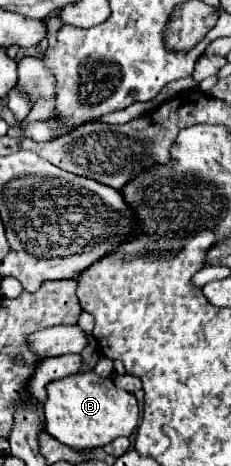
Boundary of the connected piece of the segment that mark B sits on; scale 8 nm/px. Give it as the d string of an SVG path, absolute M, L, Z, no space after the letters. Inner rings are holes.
M95 372L55 380L51 386L47 386L47 394L45 430L73 450L103 448L119 436L129 438L139 424L137 398L125 390L119 390L111 378L101 378Z

